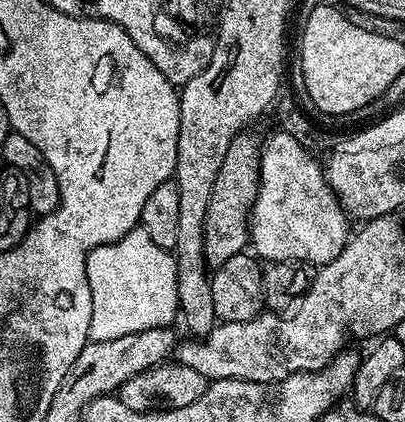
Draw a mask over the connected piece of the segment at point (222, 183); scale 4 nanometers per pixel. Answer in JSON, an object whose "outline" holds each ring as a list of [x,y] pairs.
{"outline":[[[247,133],[236,135],[225,153],[225,161],[221,161],[221,169],[217,169],[217,181],[213,181],[213,197],[209,201],[209,213],[205,213],[205,257],[208,268],[214,269],[225,265],[229,257],[242,255],[249,247],[249,224],[251,222],[251,206],[259,192],[259,152],[260,140],[250,139]]]}

